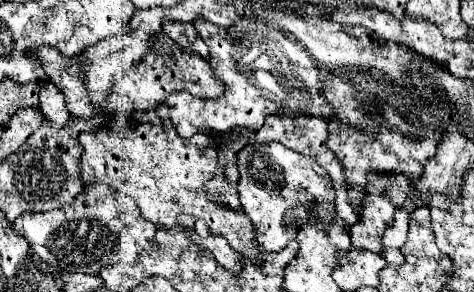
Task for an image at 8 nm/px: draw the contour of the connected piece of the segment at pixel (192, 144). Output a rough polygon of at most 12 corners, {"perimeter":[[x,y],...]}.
{"perimeter":[[169,120],[83,132],[85,184],[131,196],[165,228],[203,218],[257,258],[243,212],[207,196],[211,134],[181,138]]}

